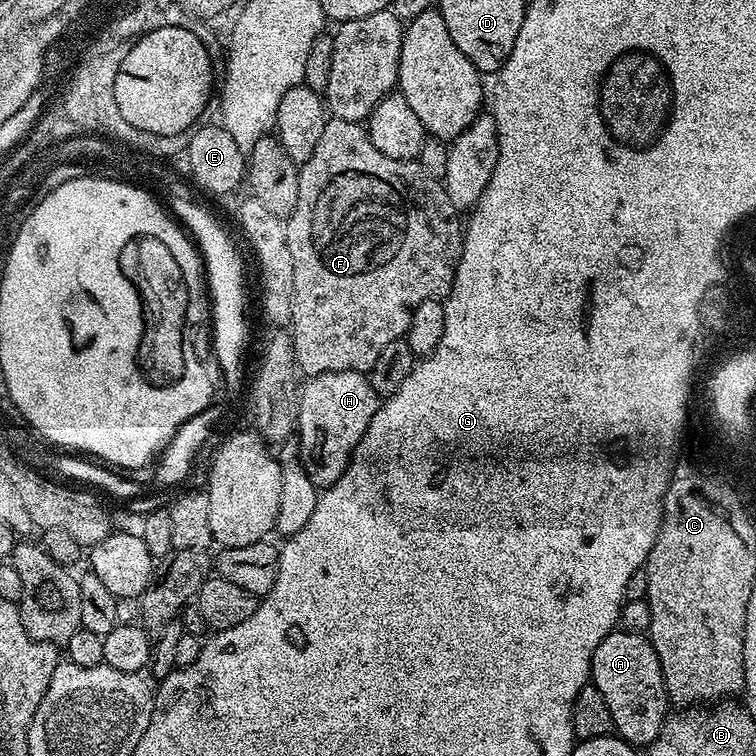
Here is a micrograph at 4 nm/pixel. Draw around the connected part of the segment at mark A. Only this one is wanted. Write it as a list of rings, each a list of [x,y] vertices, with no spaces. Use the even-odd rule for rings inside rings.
[[[614,630],[602,638],[598,650],[594,650],[590,683],[602,694],[606,706],[610,706],[615,735],[633,746],[647,746],[658,738],[670,715],[670,701],[658,654],[645,633]]]

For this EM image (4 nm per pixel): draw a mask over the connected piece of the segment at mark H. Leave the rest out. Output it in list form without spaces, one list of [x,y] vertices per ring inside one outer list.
[[[338,370],[328,372],[328,420],[324,420],[324,444],[322,444],[322,466],[316,468],[314,487],[317,490],[331,488],[339,476],[346,470],[352,460],[358,442],[366,434],[366,426],[370,426],[370,418],[374,418],[378,407],[378,398],[374,394],[374,386],[370,386],[367,375],[362,372]]]

